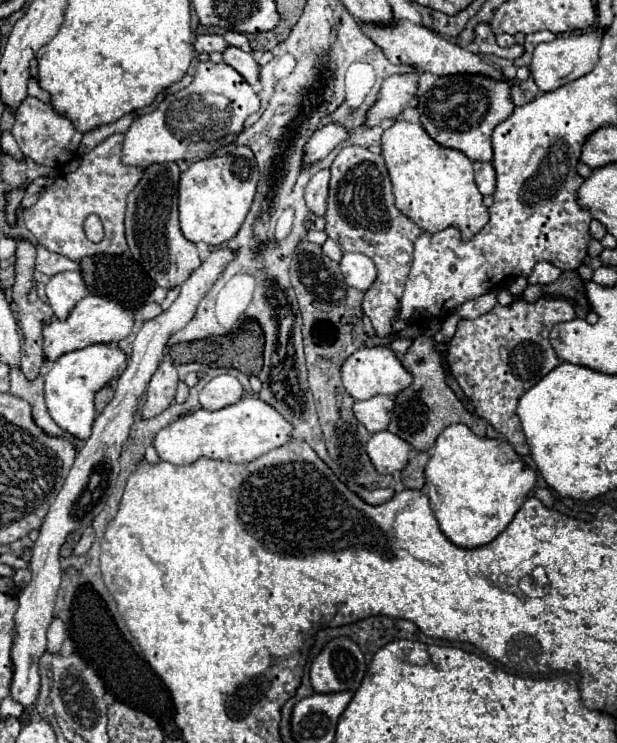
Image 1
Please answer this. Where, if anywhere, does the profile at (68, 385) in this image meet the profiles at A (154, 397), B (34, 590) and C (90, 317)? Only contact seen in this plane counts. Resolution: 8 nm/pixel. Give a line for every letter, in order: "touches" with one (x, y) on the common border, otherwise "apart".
A: apart
B: touches (121, 372)
C: touches (81, 348)

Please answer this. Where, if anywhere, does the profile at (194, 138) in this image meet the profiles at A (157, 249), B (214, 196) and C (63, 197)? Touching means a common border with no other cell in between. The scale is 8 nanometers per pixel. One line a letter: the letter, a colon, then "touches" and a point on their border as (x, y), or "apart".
A: touches (159, 163)
B: touches (204, 157)
C: touches (121, 156)

